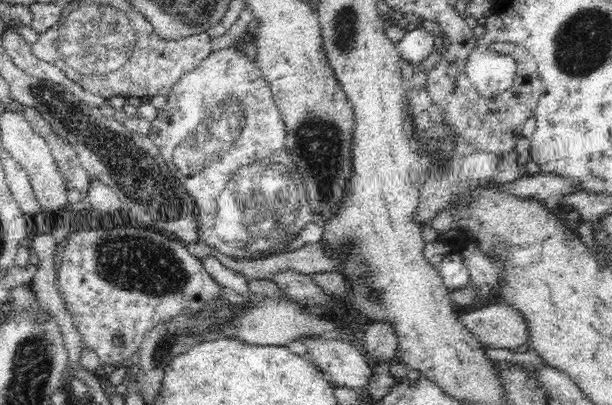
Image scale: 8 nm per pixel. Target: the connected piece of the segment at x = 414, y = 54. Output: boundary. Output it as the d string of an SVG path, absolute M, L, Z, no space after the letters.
M421 25L413 30L406 31L404 37L396 44L400 58L407 60L411 65L420 64L434 49L435 37Z

